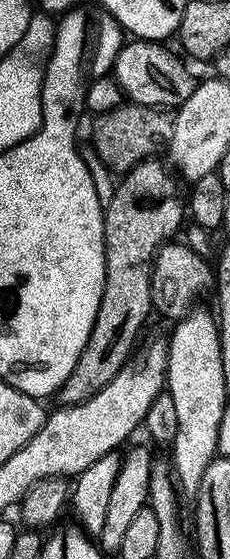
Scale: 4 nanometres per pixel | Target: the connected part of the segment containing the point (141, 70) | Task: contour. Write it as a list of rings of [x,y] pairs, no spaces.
[[[133,38],[121,46],[116,54],[114,78],[125,100],[143,107],[179,108],[181,103],[194,93],[198,79],[188,72],[185,60],[179,54],[164,48],[163,42],[148,42],[146,39]]]

